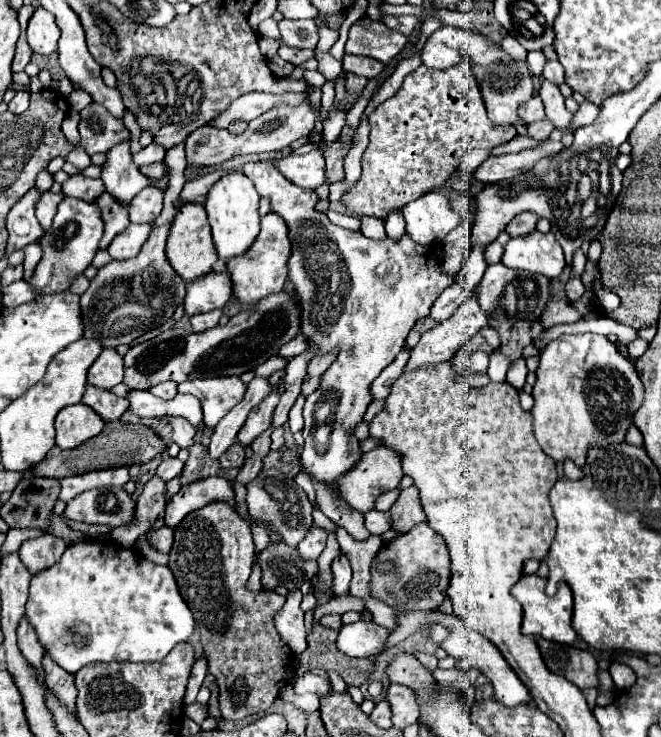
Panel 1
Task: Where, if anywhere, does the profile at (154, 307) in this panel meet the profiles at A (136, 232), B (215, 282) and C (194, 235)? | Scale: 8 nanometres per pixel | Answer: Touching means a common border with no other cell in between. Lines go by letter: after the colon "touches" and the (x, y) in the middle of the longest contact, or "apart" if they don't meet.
A: touches (139, 250)
B: touches (185, 293)
C: touches (167, 258)

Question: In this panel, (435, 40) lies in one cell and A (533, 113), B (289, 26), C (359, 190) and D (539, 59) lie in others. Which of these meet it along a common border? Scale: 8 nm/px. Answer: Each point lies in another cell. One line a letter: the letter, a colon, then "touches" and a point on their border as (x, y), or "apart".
A: touches (523, 103)
B: apart
C: touches (478, 86)
D: touches (528, 69)

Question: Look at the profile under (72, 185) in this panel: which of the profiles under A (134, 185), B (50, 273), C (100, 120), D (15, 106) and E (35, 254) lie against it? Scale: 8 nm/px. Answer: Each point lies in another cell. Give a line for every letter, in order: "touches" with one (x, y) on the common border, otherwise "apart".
A: touches (103, 183)
B: touches (79, 197)
C: apart
D: apart
E: apart

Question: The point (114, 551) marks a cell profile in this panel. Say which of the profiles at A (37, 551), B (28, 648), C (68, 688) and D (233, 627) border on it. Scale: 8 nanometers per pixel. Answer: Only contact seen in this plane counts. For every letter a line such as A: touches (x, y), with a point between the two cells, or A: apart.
A: touches (52, 563)
B: touches (35, 634)
C: touches (58, 665)
D: touches (181, 594)

